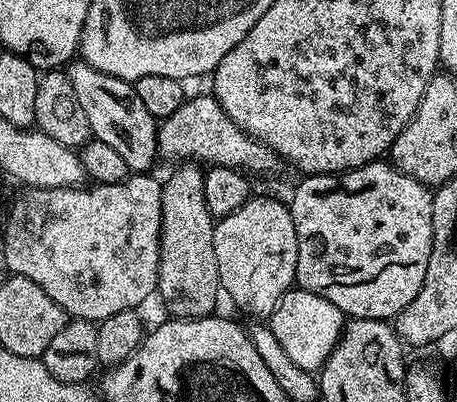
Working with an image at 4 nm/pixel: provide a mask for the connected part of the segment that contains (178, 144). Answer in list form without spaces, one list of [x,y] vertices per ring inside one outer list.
[[[191,96],[176,112],[161,118],[158,126],[158,156],[169,163],[213,163],[229,169],[240,169],[247,174],[270,173],[280,158],[264,143],[254,140],[220,107],[214,96]]]

